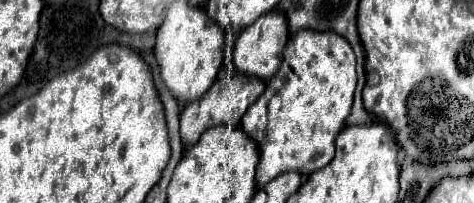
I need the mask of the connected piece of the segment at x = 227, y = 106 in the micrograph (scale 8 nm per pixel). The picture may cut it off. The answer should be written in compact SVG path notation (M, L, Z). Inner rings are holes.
M236 74L230 78L216 80L210 86L210 90L206 92L206 96L202 96L202 100L190 102L180 114L180 138L182 138L184 146L190 148L194 142L198 142L202 132L206 132L212 126L230 126L230 128L240 126L244 112L260 98L262 92L264 92L264 82L254 76Z

